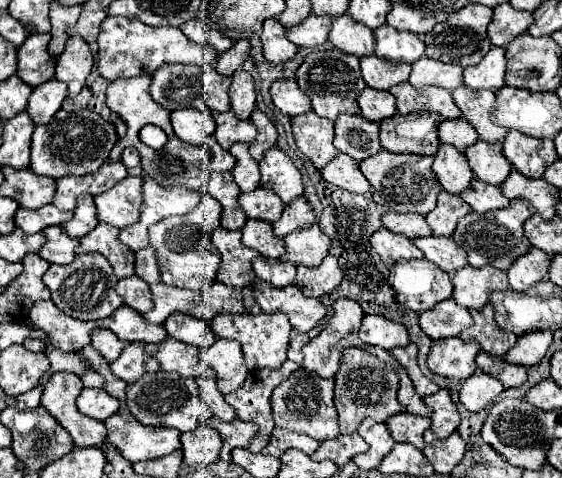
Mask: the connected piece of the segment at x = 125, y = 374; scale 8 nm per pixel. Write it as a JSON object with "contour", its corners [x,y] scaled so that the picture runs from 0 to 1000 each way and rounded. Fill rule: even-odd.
{"contour":[[[244,713],[226,722],[215,743],[198,759],[198,780],[222,801],[240,801],[258,780],[279,780],[283,759],[258,738],[258,718]]]}

